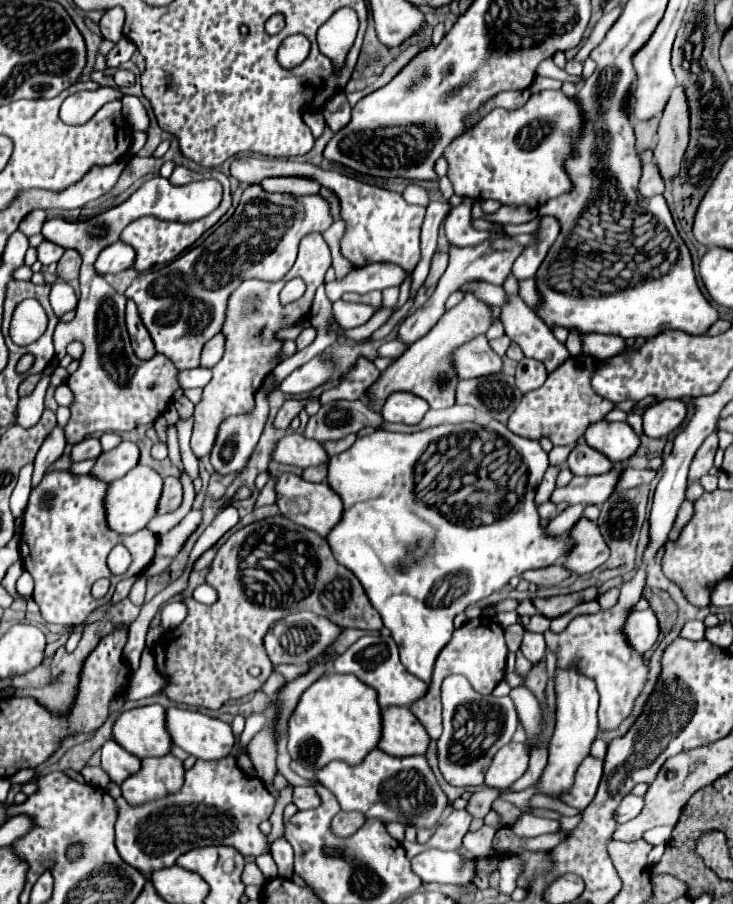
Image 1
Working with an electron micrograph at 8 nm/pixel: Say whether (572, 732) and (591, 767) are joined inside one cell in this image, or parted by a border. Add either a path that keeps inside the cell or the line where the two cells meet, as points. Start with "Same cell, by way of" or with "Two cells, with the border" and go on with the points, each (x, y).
Two cells, with the border (561, 797), (564, 793), (571, 790), (574, 784), (576, 769), (590, 754)

